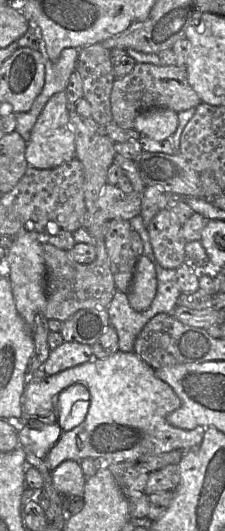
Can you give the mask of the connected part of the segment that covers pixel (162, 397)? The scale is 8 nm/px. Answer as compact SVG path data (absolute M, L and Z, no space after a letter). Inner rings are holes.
M118 351L105 359L96 359L87 363L66 369L55 375L47 376L41 381L31 381L25 386L22 394L22 411L24 415L19 421L34 422L40 411L54 411L57 422L57 397L67 387L73 384L84 385L90 394L90 405L84 421L71 431L62 431L59 440L48 452L45 463L53 471L63 461L73 460L80 462L85 458L97 458L104 463L121 463L137 461L142 457L157 455L173 450L186 452L199 446L207 427L198 426L186 430L169 424L166 417L180 407L181 400L166 382L155 375L155 370L140 359L134 352Z

